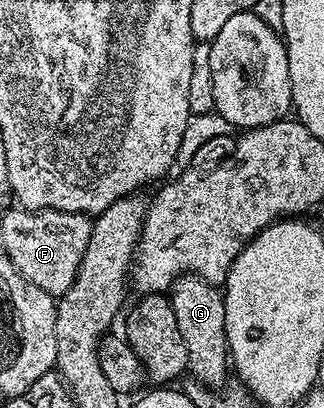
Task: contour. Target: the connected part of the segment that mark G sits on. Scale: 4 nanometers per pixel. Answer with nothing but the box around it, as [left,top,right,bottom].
[171,274,231,390]

